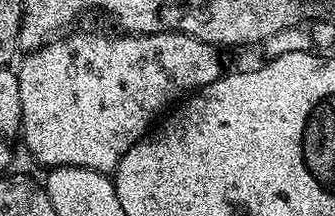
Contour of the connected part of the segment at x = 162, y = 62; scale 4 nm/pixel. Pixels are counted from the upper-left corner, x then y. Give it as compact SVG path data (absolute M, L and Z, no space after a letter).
M174 28L163 34L89 34L86 30L74 33L59 36L47 46L29 51L23 57L26 59L16 66L22 113L20 138L26 141L27 152L45 168L75 166L113 175L128 148L146 137L159 121L158 113L165 106L173 107L191 92L201 90L224 74L222 62L218 59L219 47L196 40Z

